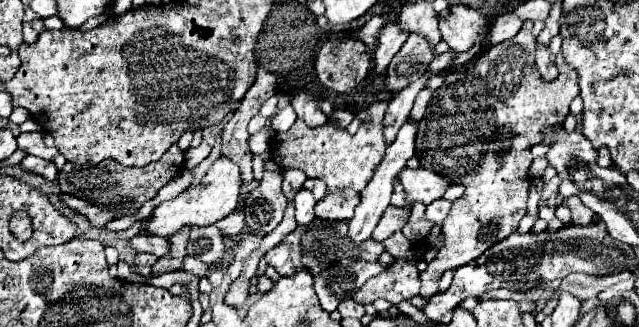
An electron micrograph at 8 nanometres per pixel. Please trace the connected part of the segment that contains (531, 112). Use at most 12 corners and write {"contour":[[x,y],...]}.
{"contour":[[533,21],[445,75],[423,167],[465,185],[421,273],[437,293],[517,231],[531,147],[579,95],[535,67]]}

